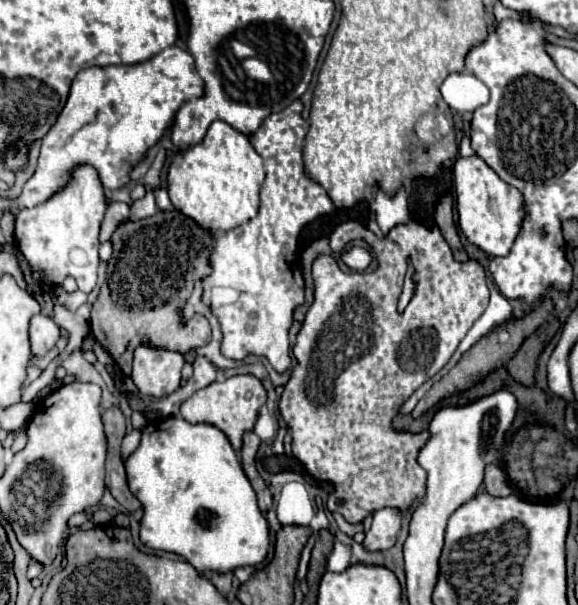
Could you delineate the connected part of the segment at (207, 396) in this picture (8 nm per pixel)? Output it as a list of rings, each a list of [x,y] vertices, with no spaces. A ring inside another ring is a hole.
[[[234,375],[224,381],[214,381],[204,389],[198,389],[192,397],[188,397],[182,407],[180,415],[188,423],[210,423],[224,431],[224,435],[230,439],[232,447],[238,451],[242,447],[242,435],[244,431],[252,431],[258,409],[266,403],[266,389],[260,379],[254,375]]]

